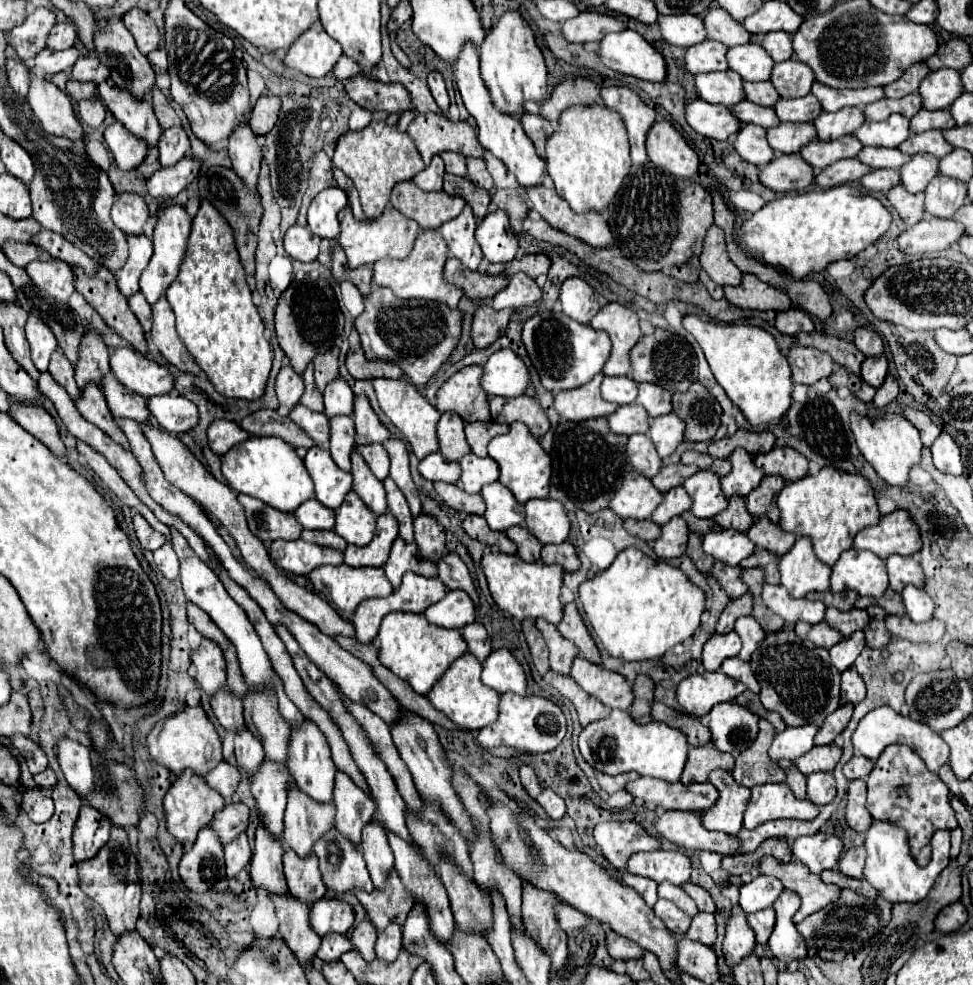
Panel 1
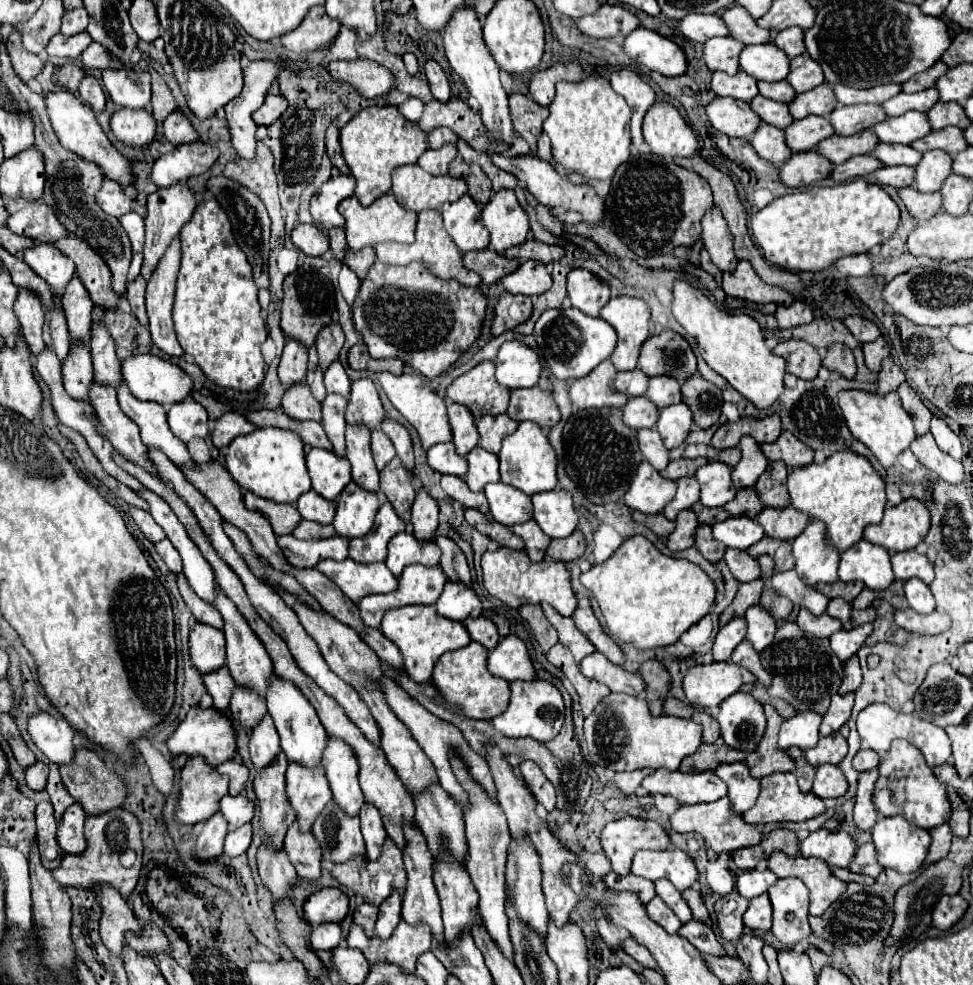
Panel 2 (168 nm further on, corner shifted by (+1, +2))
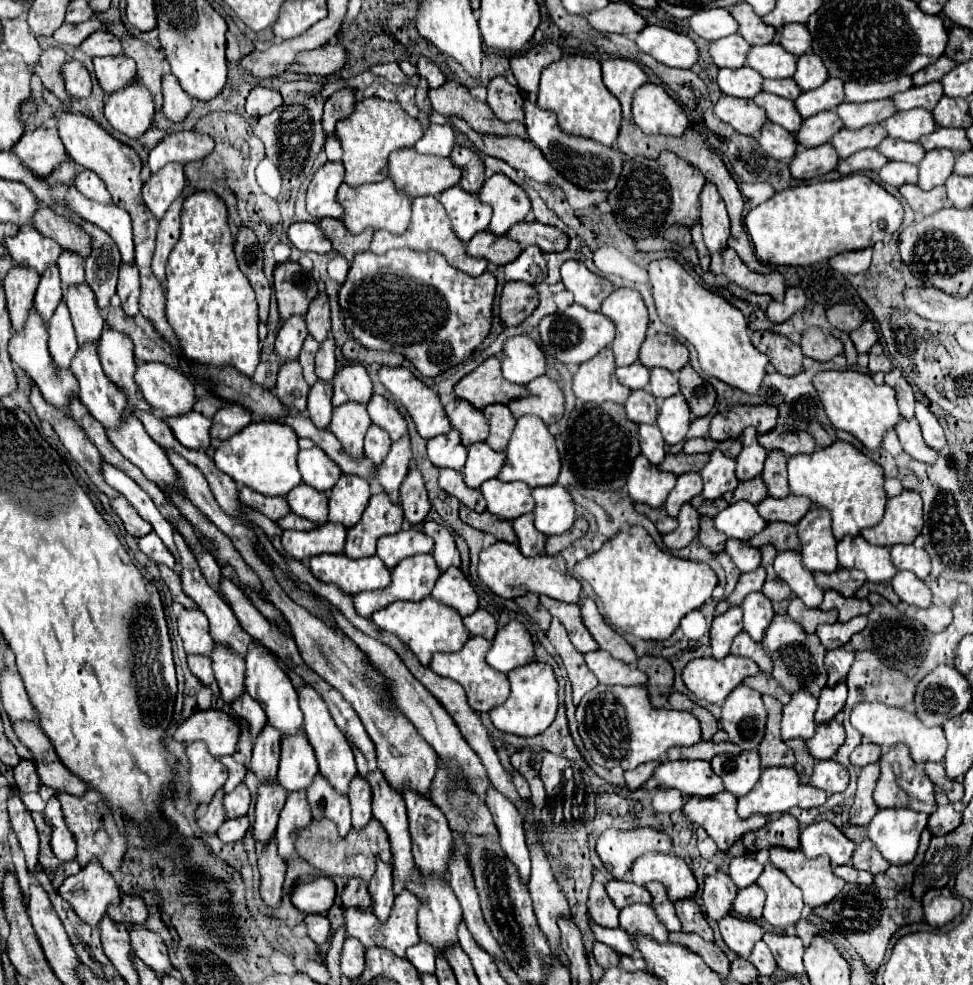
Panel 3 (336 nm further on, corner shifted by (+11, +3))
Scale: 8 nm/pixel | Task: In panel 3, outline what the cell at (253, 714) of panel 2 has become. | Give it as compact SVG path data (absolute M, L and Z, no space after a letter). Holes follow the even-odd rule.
M214 648L210 658L214 664L216 682L220 686L220 696L226 704L232 704L246 692L244 660L242 656L232 656L232 652L220 652L220 648Z

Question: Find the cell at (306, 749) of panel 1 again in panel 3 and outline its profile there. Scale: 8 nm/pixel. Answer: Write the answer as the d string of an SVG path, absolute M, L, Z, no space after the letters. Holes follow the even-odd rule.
M252 644L246 654L246 692L264 708L268 724L282 736L294 736L304 730L304 716L298 706L298 692L292 688L286 672L276 664L276 656L260 644Z

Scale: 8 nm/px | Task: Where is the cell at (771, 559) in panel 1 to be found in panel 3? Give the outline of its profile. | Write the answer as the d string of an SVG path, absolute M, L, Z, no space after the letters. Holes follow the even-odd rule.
M770 522L760 534L756 534L750 544L754 548L760 548L764 544L772 544L778 552L794 550L798 552L800 542L796 540L796 528L792 524L780 524L780 522Z

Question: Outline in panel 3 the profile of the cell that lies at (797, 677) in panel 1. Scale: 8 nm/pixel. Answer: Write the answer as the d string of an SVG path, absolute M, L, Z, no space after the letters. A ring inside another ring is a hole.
M812 634L802 644L788 644L780 650L770 650L774 670L772 678L790 694L798 690L808 690L814 698L820 696L822 688L826 686L828 672L824 668L826 650Z

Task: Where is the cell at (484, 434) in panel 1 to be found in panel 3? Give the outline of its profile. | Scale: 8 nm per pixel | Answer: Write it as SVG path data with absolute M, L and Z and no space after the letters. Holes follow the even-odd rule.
M490 404L482 412L484 412L488 426L490 426L490 434L486 438L486 444L492 450L504 450L508 444L508 436L512 434L512 428L516 424L516 418L508 412L508 406L504 406L504 404Z

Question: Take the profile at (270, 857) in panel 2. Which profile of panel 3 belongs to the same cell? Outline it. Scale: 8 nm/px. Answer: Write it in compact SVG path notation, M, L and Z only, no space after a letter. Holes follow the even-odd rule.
M260 784L256 798L256 818L252 826L252 836L258 846L268 844L274 838L278 814L284 808L286 796L288 792L284 792L280 784L276 784L276 788L264 788L264 784Z

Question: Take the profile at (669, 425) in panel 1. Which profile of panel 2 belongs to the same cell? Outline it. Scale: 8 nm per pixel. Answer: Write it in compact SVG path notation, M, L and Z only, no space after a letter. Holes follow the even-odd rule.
M678 403L662 409L656 429L662 435L666 449L674 449L682 445L692 429L692 413L686 407L686 403Z

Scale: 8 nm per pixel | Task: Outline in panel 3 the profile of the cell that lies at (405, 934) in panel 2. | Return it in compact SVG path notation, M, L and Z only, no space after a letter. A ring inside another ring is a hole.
M410 890L400 892L396 896L392 914L388 916L386 922L376 920L376 916L372 912L356 912L356 908L350 908L350 910L344 912L344 928L346 928L346 936L358 938L366 950L380 946L380 948L386 948L386 950L394 952L396 956L404 958L406 948L420 942L418 932L416 932L416 896Z

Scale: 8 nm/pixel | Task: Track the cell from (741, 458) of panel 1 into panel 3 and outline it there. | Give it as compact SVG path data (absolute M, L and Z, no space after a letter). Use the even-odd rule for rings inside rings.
M746 428L744 434L740 436L740 442L742 442L742 452L736 458L736 478L742 482L760 476L768 452L760 448L754 428Z

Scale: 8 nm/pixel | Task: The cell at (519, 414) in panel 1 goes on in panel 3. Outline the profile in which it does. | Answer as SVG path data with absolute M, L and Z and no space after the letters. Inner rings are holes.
M548 376L532 380L528 386L530 396L516 398L508 404L514 418L534 414L544 420L544 424L556 424L564 414L564 396L560 386Z

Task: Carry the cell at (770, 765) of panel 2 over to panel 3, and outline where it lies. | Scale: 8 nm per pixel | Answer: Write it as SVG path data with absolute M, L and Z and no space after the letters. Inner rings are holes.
M764 694L762 696L766 712L768 712L768 722L766 722L766 734L758 746L762 768L772 768L772 766L794 766L794 754L792 750L780 740L780 716L782 716L782 704Z

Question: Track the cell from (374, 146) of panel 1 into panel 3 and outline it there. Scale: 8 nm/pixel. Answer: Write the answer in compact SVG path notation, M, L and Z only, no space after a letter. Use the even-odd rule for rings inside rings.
M378 96L364 98L354 106L354 112L336 124L336 136L342 144L342 164L346 168L346 184L356 188L366 182L382 182L388 176L388 156L394 150L412 148L422 136L416 118L408 116L398 102L382 100Z

